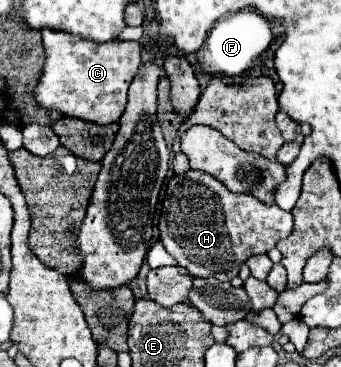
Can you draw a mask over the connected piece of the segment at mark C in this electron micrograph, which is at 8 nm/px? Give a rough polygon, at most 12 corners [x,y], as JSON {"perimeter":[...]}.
{"perimeter":[[41,34],[43,108],[117,122],[139,42]]}

